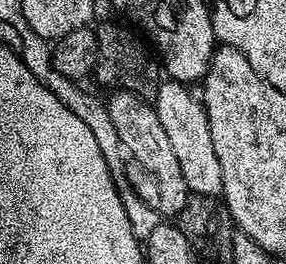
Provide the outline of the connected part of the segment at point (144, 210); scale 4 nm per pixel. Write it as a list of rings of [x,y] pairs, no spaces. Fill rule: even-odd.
[[[23,30],[21,34],[22,47],[20,46],[20,54],[24,65],[28,65],[30,72],[33,75],[37,75],[44,86],[52,89],[52,93],[56,93],[56,97],[60,97],[60,101],[64,105],[68,105],[68,109],[72,109],[72,113],[76,113],[76,117],[80,117],[80,121],[84,121],[84,125],[88,125],[88,129],[96,136],[96,142],[100,144],[100,153],[104,153],[104,161],[108,161],[108,169],[112,173],[114,184],[120,193],[120,201],[128,213],[128,221],[132,225],[132,233],[139,237],[150,235],[152,229],[156,229],[156,225],[160,222],[160,216],[153,206],[148,205],[145,198],[142,200],[134,192],[134,187],[130,184],[129,177],[126,176],[127,160],[124,158],[122,142],[120,137],[116,137],[116,125],[112,125],[112,119],[108,115],[105,102],[101,98],[98,100],[96,96],[89,95],[82,88],[82,85],[79,85],[75,80],[66,79],[63,75],[56,73],[56,69],[52,66],[52,47],[47,40],[28,30]]]

